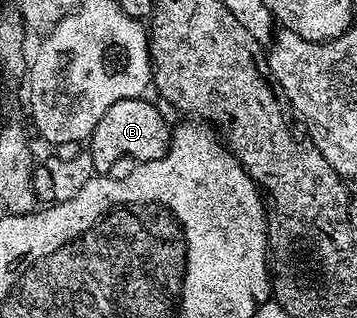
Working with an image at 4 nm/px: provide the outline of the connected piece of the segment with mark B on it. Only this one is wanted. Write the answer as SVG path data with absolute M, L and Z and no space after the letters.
M141 96L118 100L118 104L110 104L102 120L98 120L91 138L86 142L86 154L97 175L107 175L111 171L108 169L123 158L136 158L132 160L142 163L158 160L163 154L167 154L172 144L172 130L164 119L163 112L146 99L147 97Z

